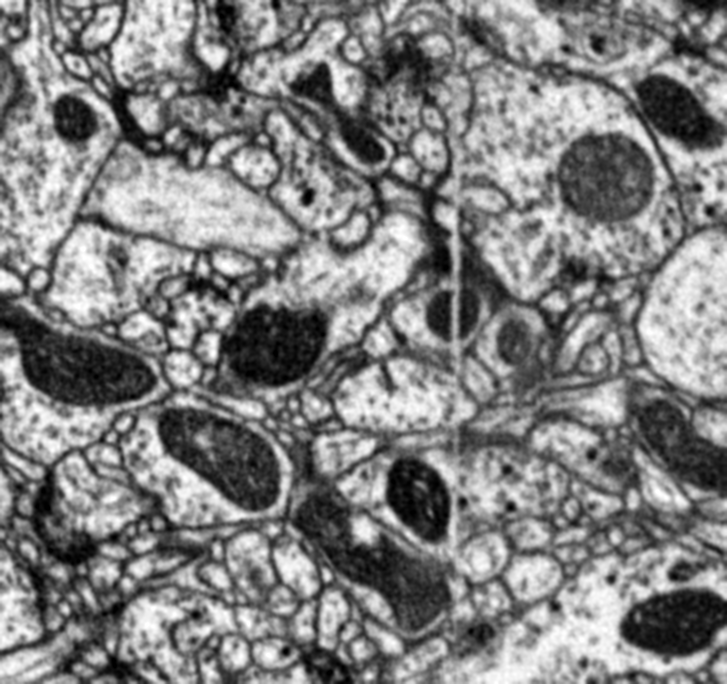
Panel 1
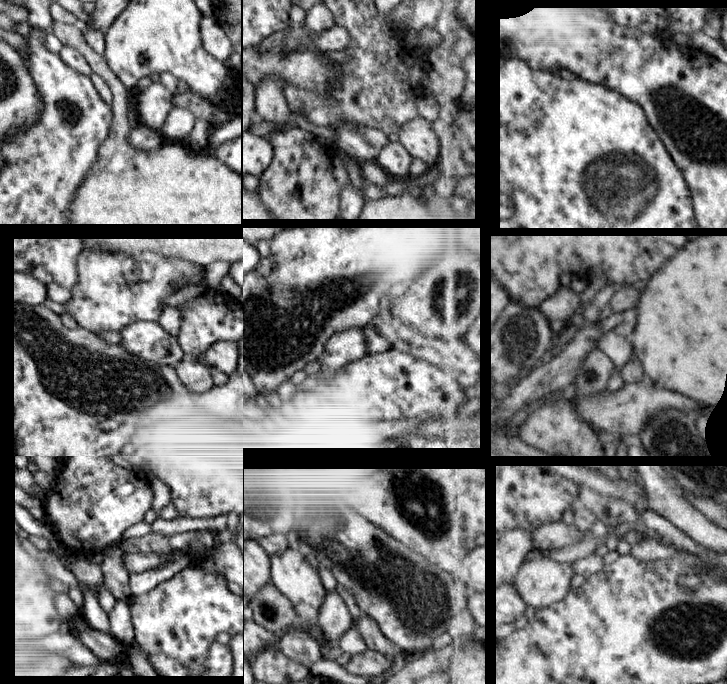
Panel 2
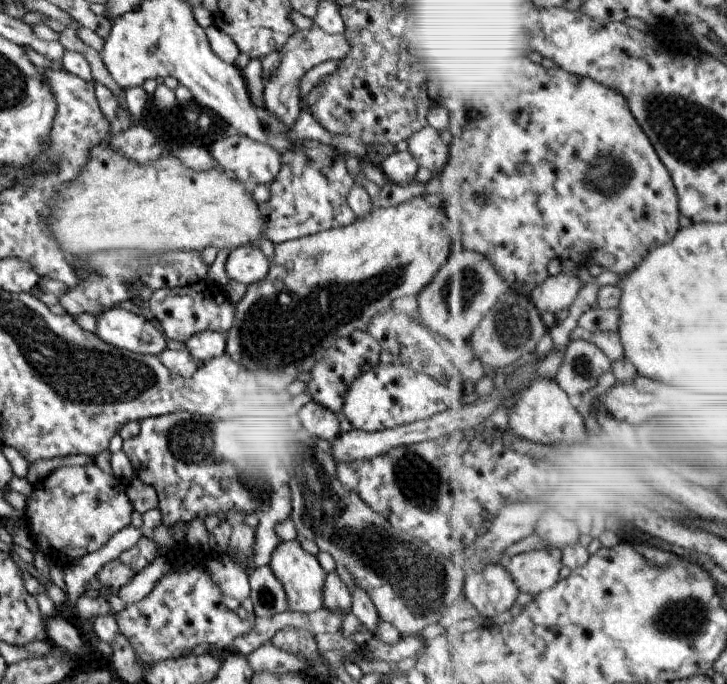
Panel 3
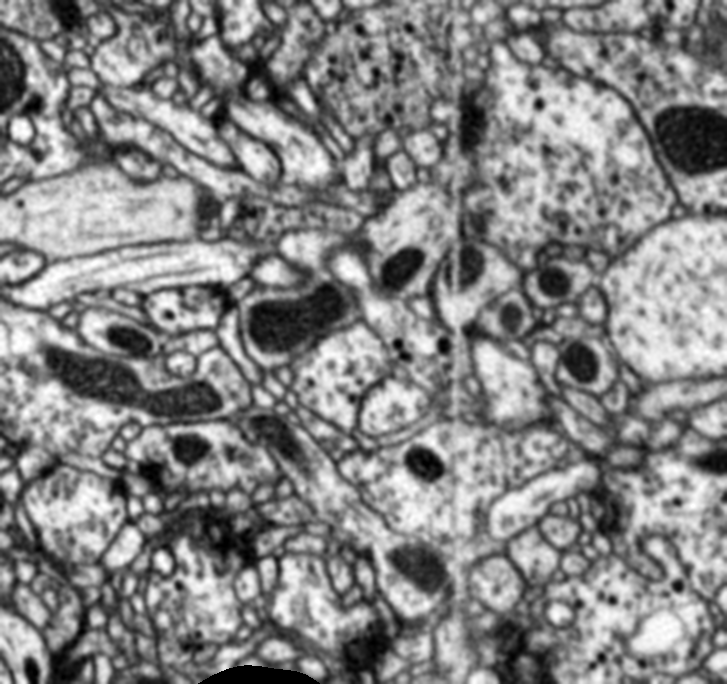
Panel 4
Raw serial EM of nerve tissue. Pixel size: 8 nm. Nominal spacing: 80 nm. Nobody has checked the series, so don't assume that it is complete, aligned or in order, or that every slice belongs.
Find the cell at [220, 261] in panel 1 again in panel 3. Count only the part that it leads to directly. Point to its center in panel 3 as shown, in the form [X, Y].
[248, 265]

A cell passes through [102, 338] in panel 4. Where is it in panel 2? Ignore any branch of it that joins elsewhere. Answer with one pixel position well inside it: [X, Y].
[146, 339]

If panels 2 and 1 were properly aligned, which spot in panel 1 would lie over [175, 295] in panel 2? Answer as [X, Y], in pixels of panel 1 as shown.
[161, 285]

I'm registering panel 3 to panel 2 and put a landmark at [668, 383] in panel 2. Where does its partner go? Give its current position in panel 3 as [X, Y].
[662, 376]

